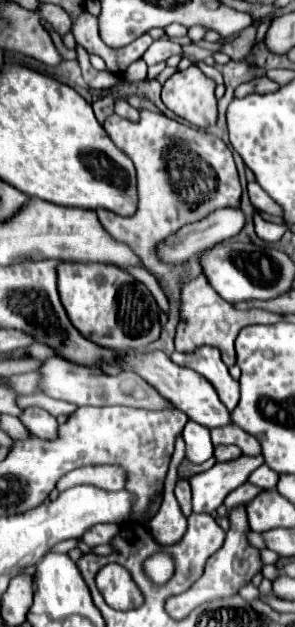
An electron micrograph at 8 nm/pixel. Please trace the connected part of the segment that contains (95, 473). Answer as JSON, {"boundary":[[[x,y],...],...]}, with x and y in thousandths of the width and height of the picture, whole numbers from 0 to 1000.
{"boundary":[[[278,743],[231,756],[217,756],[190,778],[203,785],[264,775],[264,772],[312,772],[312,775],[353,775],[359,781],[407,781],[427,772],[427,750],[400,743]]]}

